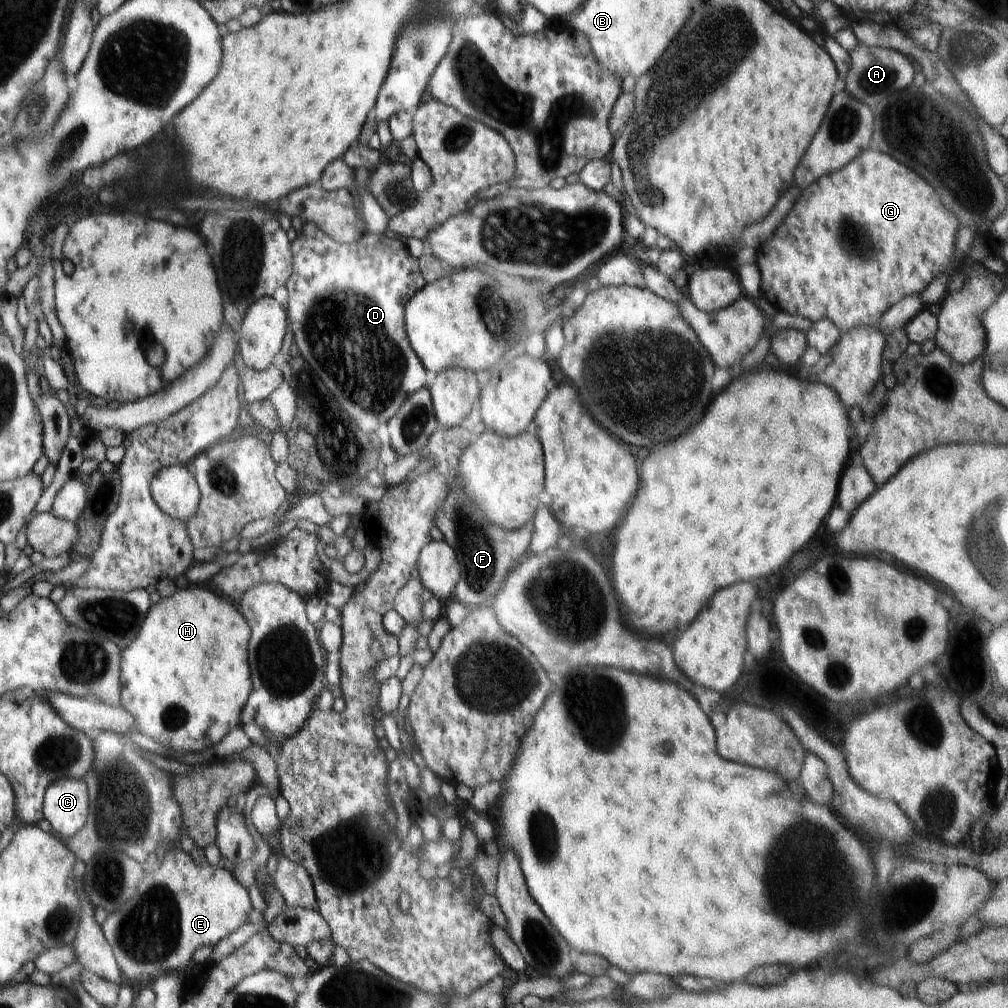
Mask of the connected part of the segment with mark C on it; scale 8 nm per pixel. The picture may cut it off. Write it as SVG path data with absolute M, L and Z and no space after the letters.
M82 779L58 780L46 790L43 816L56 836L74 837L84 825L90 812L90 793Z

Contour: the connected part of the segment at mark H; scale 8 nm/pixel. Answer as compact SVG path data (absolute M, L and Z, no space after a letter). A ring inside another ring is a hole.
M179 588L172 596L158 600L156 604L151 604L148 614L134 637L134 640L121 650L121 702L126 712L132 714L136 719L138 732L156 742L166 744L177 752L200 752L214 744L218 744L228 732L234 730L241 722L241 712L246 704L248 695L252 692L252 681L250 678L250 667L248 664L248 645L250 640L250 626L242 618L236 604L219 595L219 592L206 590L206 588ZM208 648L214 650L212 656L208 656Z

